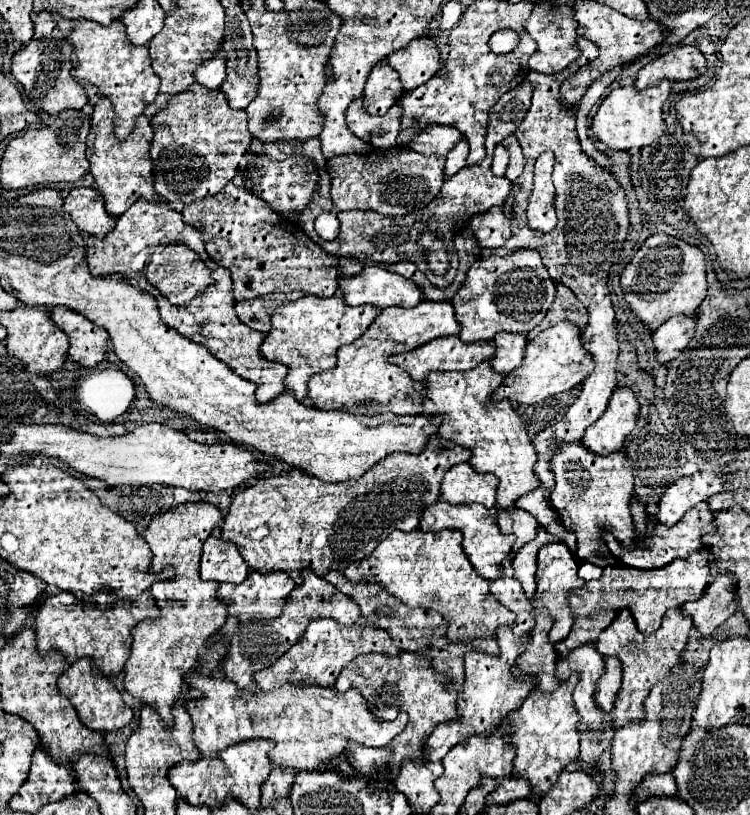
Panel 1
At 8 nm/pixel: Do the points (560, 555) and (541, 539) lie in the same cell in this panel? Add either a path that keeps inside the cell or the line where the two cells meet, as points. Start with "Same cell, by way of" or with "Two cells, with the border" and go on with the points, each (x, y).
Two cells, with the border (533, 603), (533, 599), (535, 598), (537, 588), (536, 572), (538, 552), (542, 549), (542, 546), (545, 546), (550, 542), (557, 541)

